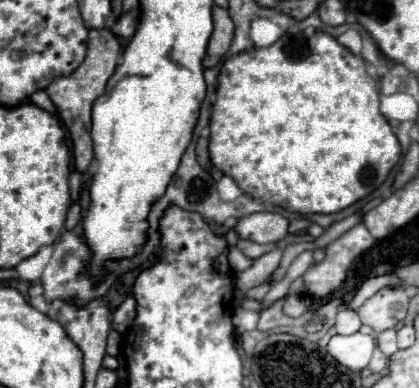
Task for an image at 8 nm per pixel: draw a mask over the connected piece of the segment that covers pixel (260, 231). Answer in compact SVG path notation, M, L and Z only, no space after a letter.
M260 212L260 214L250 214L240 218L234 230L238 232L240 238L258 244L268 244L268 242L280 242L288 234L288 224L290 222L282 214Z

